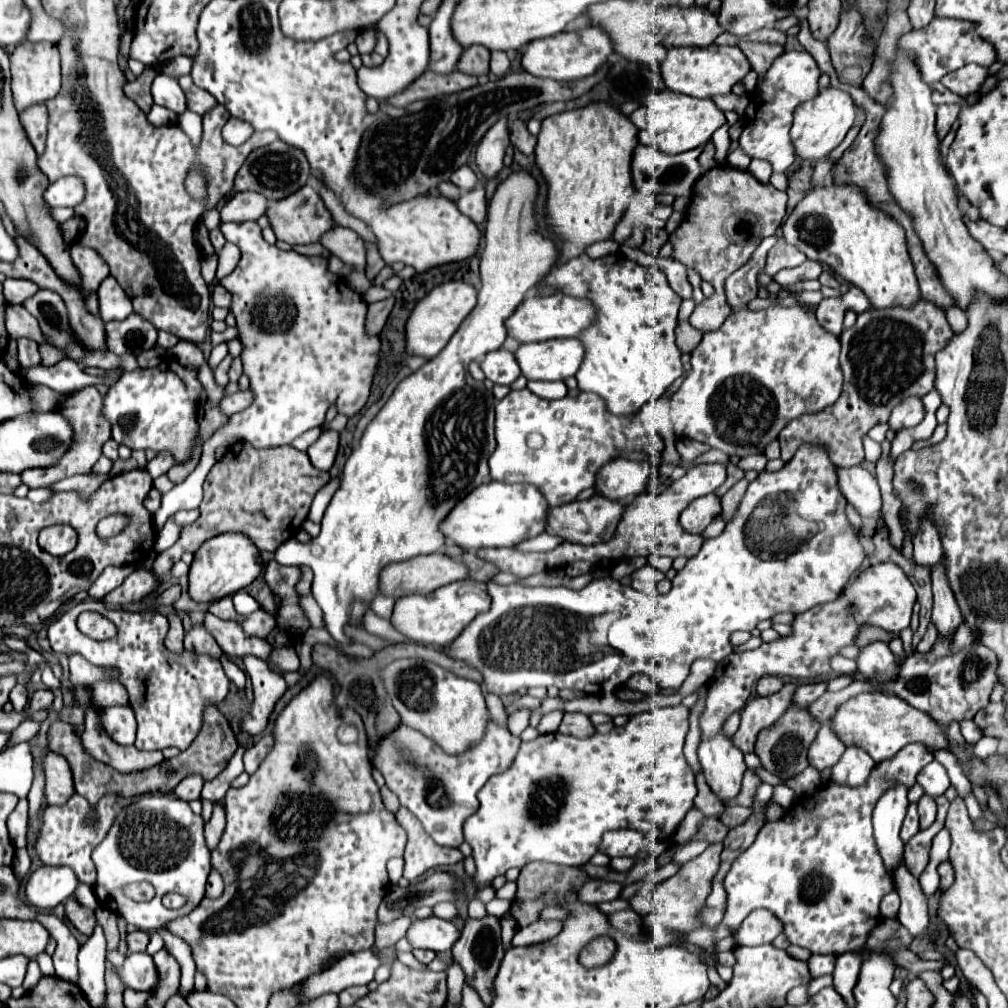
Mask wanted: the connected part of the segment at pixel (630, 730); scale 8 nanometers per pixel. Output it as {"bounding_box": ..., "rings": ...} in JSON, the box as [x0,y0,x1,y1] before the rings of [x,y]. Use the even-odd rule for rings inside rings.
{"bounding_box":[464,704,696,888],"rings":[[[678,704],[636,714],[608,734],[596,732],[588,738],[576,738],[552,732],[532,742],[522,742],[512,766],[502,774],[490,776],[478,792],[480,808],[464,822],[464,840],[472,846],[476,862],[476,874],[472,874],[474,888],[490,886],[506,870],[522,868],[534,860],[584,866],[600,850],[602,834],[608,830],[630,828],[642,834],[658,830],[662,838],[672,838],[696,798],[694,770],[682,754],[686,732],[688,708]]]}

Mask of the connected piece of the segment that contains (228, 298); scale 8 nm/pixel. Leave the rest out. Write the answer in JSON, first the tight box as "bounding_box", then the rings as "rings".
{"bounding_box":[212,286,232,308],"rings":[[[216,286],[214,292],[212,292],[212,302],[214,306],[224,306],[224,308],[230,308],[230,302],[232,302],[232,294],[226,292],[222,286]]]}

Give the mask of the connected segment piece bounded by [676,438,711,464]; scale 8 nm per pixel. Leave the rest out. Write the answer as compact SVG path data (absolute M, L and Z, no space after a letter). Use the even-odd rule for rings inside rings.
M688 438L676 440L676 450L678 450L680 458L682 458L686 464L690 464L694 458L698 458L700 454L704 454L704 452L708 452L710 449L710 446L700 444L700 442L694 442L694 440L688 440Z

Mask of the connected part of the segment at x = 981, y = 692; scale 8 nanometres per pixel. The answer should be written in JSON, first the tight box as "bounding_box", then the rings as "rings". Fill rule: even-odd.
{"bounding_box":[806,624,998,730],"rings":[[[960,624],[952,642],[938,638],[938,642],[934,644],[934,648],[928,654],[914,652],[912,656],[908,656],[904,660],[904,664],[900,666],[898,680],[894,680],[886,686],[876,686],[866,680],[854,680],[848,688],[844,688],[840,692],[826,692],[822,698],[818,698],[818,702],[812,702],[806,710],[818,722],[826,722],[834,714],[834,710],[842,702],[852,698],[854,694],[868,692],[868,690],[888,690],[888,692],[900,696],[902,700],[906,700],[910,706],[914,706],[922,712],[928,712],[934,718],[934,722],[938,722],[938,726],[942,726],[942,730],[948,730],[948,726],[952,722],[962,722],[962,720],[974,718],[976,712],[982,710],[990,702],[988,700],[990,692],[992,692],[994,684],[998,682],[996,666],[998,666],[998,660],[996,660],[994,652],[988,650],[986,646],[978,644],[978,640],[970,634],[970,628],[966,624]]]}

